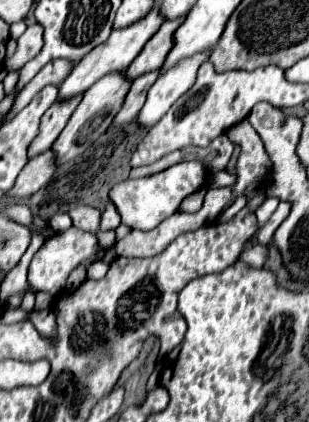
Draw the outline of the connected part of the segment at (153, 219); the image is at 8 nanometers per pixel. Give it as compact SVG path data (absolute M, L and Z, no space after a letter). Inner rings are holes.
M184 161L174 167L168 167L162 173L144 177L144 179L126 179L118 183L110 191L110 201L116 205L118 213L122 215L122 223L128 225L130 229L140 229L140 231L150 231L156 225L160 225L166 217L178 211L180 203L196 193L198 189L208 185L208 169L200 161Z

